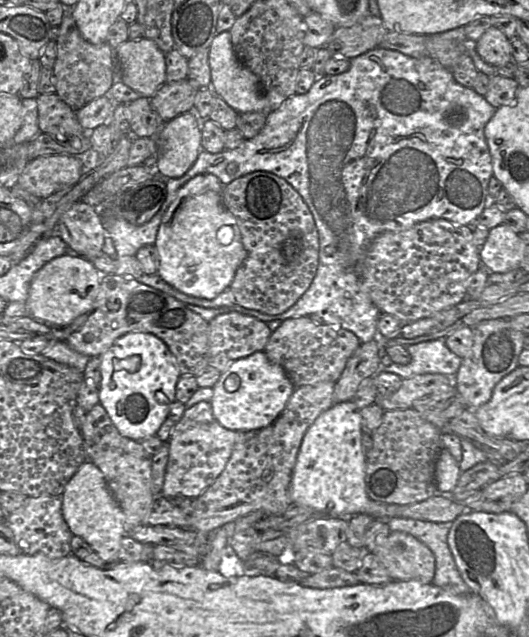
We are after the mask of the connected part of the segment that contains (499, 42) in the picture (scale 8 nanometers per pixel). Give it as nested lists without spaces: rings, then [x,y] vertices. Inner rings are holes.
[[[495,26],[483,33],[474,43],[474,49],[486,63],[495,67],[513,62],[510,40]]]

